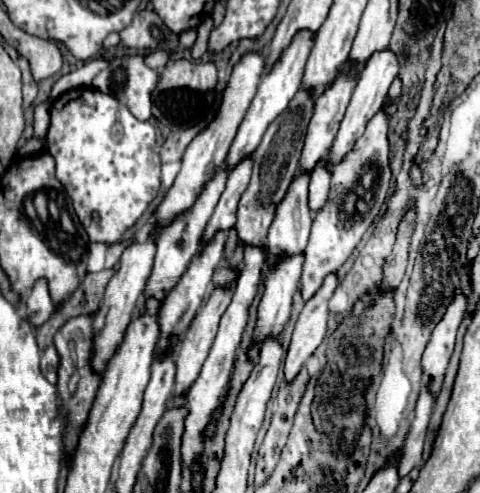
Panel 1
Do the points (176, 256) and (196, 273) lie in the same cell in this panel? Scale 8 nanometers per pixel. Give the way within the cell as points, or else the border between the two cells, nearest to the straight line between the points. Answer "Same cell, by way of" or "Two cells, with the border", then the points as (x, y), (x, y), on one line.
Two cells, with the border (163, 302), (188, 268), (188, 263), (192, 260), (192, 257), (195, 257), (196, 253), (201, 249), (201, 244)

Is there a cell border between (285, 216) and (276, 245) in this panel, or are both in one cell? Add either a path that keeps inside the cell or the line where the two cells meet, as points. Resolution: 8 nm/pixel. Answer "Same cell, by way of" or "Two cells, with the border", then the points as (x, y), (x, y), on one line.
Same cell, by way of (286, 232)

